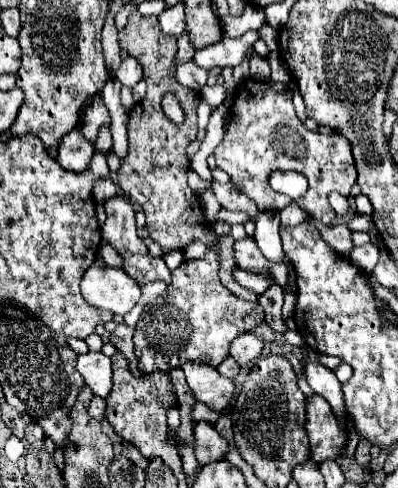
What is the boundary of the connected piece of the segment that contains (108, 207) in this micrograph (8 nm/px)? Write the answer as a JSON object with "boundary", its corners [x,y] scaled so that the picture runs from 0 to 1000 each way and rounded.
{"boundary":[[[289,402],[289,406],[269,410],[259,422],[264,422],[264,434],[269,434],[269,451],[264,451],[264,459],[254,463],[254,480],[259,480],[259,488],[309,525],[309,533],[314,533],[309,553],[314,553],[349,586],[359,586],[359,582],[369,582],[369,578],[389,578],[389,574],[410,574],[410,578],[425,582],[425,578],[430,578],[430,557],[425,557],[415,533],[410,533],[410,529],[384,529],[384,525],[374,520],[369,504],[359,500],[359,492],[354,492],[349,480],[344,480],[339,426],[334,426],[334,418],[329,418],[324,410],[304,406],[304,402]]]}

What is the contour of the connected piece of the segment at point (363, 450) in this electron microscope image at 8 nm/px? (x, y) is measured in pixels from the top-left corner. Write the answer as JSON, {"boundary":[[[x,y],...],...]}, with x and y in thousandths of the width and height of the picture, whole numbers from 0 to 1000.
{"boundary":[[[902,902],[897,922],[892,922],[892,943],[897,943],[912,959],[917,959],[922,947],[932,943],[932,934],[927,934],[927,918],[932,918],[932,910],[927,910],[922,902]]]}

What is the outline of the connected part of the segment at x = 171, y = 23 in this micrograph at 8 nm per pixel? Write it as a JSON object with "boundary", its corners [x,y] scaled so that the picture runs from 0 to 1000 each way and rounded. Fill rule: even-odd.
{"boundary":[[[445,4],[440,12],[430,12],[425,20],[415,20],[405,33],[399,33],[399,49],[405,49],[405,61],[410,70],[435,70],[435,74],[450,74],[460,61],[465,61],[465,16],[455,4]]]}

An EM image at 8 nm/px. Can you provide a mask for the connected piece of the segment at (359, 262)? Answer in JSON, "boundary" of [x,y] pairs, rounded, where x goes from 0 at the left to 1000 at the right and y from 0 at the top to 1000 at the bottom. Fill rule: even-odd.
{"boundary":[[[927,496],[927,500],[917,500],[917,504],[887,508],[887,516],[877,520],[877,533],[882,533],[892,545],[902,545],[907,553],[932,557],[932,553],[942,549],[947,533],[952,533],[952,512],[947,512],[942,500]]]}

